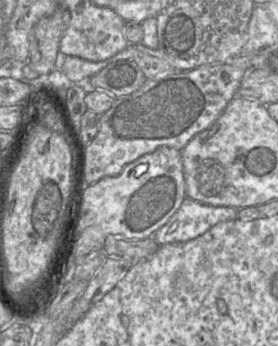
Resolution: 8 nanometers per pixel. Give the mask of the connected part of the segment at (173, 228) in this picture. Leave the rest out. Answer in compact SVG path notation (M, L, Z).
M186 196L175 214L150 238L158 245L186 242L220 222L236 219L238 210L230 206L203 204Z

